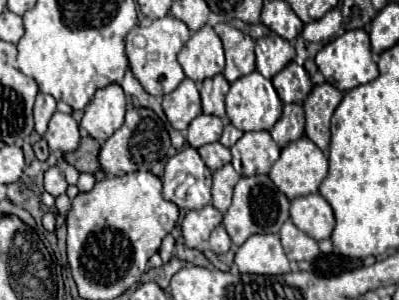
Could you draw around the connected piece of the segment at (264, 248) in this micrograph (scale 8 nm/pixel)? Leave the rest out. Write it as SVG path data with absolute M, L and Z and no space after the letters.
M277 234L249 236L235 252L235 266L249 274L285 274L291 270Z

